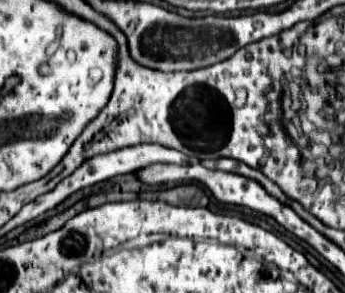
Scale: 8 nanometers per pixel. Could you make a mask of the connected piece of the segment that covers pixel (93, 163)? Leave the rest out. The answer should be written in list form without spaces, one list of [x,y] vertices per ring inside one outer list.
[[[141,143],[141,145],[133,145],[133,147],[125,147],[125,149],[117,149],[113,153],[105,153],[105,155],[97,155],[97,157],[91,157],[89,161],[85,161],[81,167],[77,167],[73,171],[73,175],[69,175],[67,179],[63,179],[53,191],[49,193],[43,193],[43,197],[37,197],[37,199],[47,199],[47,211],[53,209],[55,205],[59,205],[61,201],[65,201],[71,193],[83,189],[83,187],[89,187],[89,185],[95,185],[99,181],[105,181],[105,179],[111,179],[115,175],[123,175],[123,173],[133,173],[141,167],[147,167],[151,163],[175,163],[175,165],[185,165],[189,163],[189,157],[181,151],[173,151],[169,147],[163,147],[163,145],[155,145],[155,143]]]

